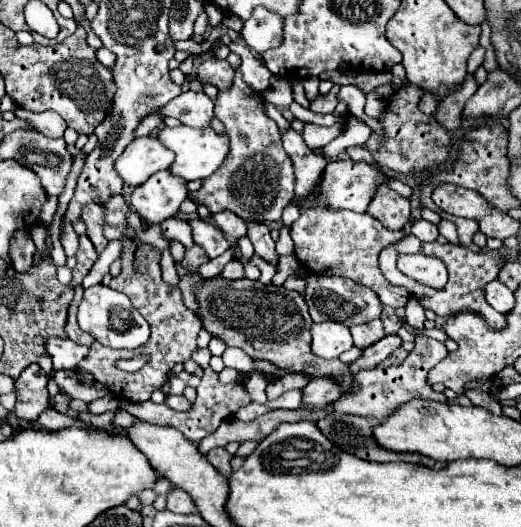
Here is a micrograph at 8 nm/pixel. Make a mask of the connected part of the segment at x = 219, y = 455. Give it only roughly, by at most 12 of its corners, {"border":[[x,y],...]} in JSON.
{"border":[[223,447],[211,449],[207,459],[229,477],[231,455]]}

